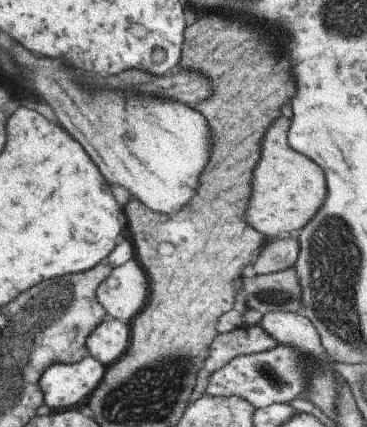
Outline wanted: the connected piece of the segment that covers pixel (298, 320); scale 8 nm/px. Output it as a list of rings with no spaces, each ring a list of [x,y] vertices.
[[[273,311],[263,313],[258,325],[278,343],[291,345],[311,357],[324,351],[313,323],[301,312]]]

